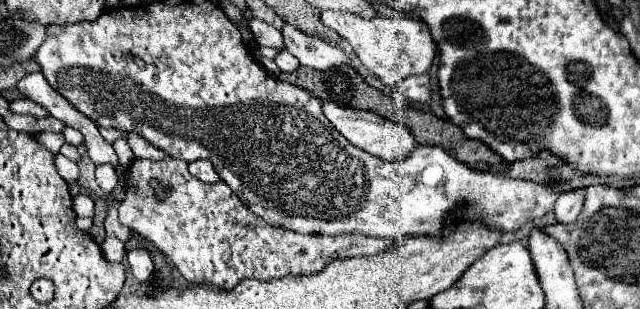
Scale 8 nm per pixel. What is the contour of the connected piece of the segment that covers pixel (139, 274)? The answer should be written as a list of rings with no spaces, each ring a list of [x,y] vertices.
[[[134,249],[128,253],[128,263],[130,263],[130,269],[134,273],[136,279],[140,281],[148,281],[152,271],[154,271],[154,263],[150,259],[150,253],[146,249]]]

